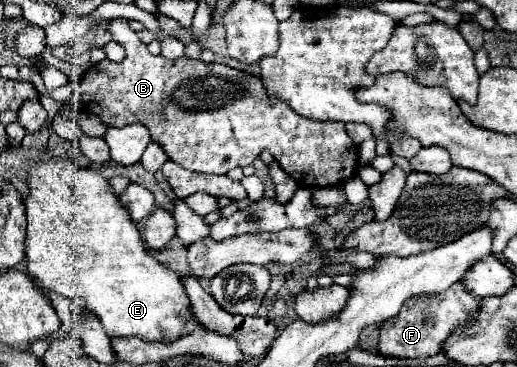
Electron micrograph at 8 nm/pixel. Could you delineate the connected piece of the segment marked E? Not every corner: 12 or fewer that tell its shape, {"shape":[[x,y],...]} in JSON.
{"shape":[[30,168],[28,272],[112,338],[190,332],[102,174]]}

